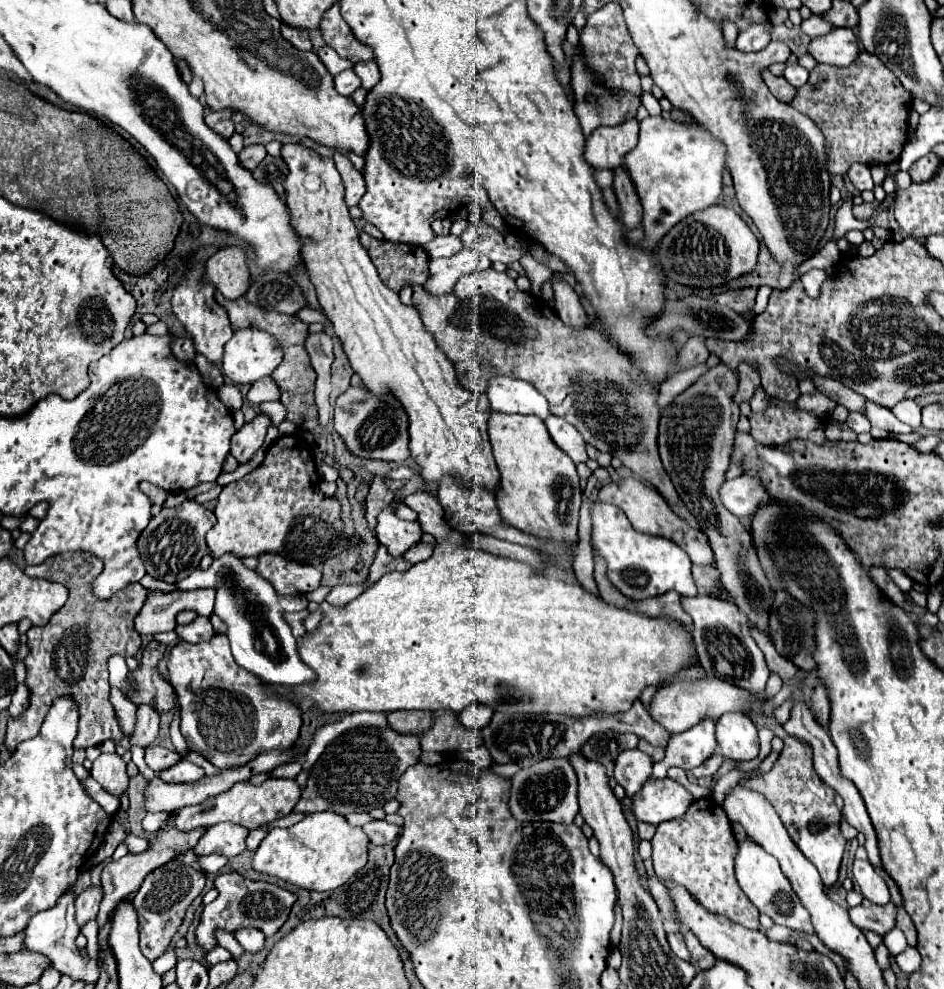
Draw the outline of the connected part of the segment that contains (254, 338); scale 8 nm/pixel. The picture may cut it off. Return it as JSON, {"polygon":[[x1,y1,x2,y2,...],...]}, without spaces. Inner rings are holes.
{"polygon":[[237,329,225,343,223,373,233,383,255,383,271,375,283,359,277,339,263,329]]}

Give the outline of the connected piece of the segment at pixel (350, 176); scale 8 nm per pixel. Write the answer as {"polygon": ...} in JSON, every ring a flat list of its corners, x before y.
{"polygon":[[335,153,335,165,337,165,337,171,341,173,341,179,345,185,345,203,349,207,353,207,365,195,365,179,343,153]]}

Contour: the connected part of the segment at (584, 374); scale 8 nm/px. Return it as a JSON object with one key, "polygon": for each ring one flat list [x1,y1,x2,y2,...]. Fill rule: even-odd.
{"polygon":[[493,267,461,277,453,293,445,297,419,297,419,293,415,293,415,303,425,329,435,337,439,349,455,363,457,379,461,385,465,385,465,389,473,393,485,393,485,365,489,365,497,375,509,375,531,383,541,391,541,395,549,399,551,415,571,423,595,449,619,457,627,469,651,483,669,501,669,505,679,503,677,491,663,469,657,451,659,387,647,381,641,369,617,353,617,349,607,343,601,333,587,327,575,335,575,329,565,325,553,307,531,293,519,291,507,273,497,273]]}

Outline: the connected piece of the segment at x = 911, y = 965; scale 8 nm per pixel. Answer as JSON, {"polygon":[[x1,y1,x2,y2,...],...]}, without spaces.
{"polygon":[[907,947,905,951,901,951,899,955,895,955,895,961,899,965,899,969,903,973,913,973,913,969,919,969,921,967,921,955,917,953,915,947]]}

